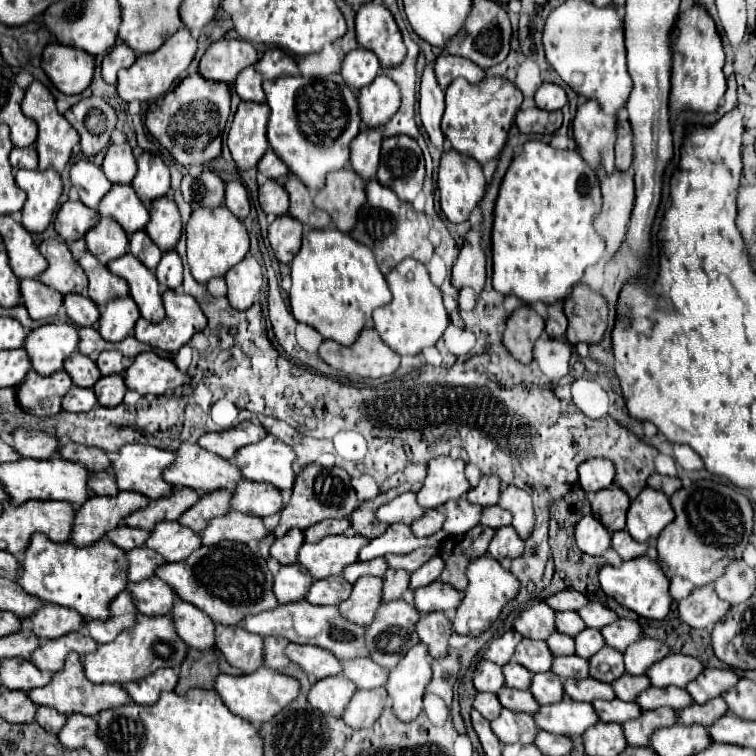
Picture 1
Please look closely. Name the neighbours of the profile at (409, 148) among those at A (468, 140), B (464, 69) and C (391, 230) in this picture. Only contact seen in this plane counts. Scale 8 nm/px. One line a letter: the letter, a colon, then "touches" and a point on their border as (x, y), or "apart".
A: apart
B: apart
C: touches (395, 194)

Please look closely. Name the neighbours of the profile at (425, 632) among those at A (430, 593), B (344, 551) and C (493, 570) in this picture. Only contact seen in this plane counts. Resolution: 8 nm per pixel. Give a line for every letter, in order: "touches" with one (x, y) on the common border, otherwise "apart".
A: touches (437, 610)
B: apart
C: touches (451, 624)

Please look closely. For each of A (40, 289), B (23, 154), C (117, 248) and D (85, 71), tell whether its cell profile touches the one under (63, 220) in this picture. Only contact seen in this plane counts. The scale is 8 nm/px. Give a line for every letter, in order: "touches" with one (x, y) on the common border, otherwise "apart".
A: apart
B: apart
C: touches (91, 227)
D: apart

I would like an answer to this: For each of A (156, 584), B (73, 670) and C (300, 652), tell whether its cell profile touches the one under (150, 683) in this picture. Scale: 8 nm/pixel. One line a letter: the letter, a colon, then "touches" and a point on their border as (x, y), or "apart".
A: apart
B: touches (126, 693)
C: apart

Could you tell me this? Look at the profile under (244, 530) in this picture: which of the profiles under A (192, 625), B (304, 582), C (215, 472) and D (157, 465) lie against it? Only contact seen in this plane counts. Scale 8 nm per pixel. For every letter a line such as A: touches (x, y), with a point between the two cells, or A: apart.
A: apart
B: apart
C: apart
D: apart

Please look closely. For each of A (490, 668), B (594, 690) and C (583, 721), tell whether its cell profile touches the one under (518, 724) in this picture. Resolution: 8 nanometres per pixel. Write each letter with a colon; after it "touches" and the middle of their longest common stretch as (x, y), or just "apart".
A: apart
B: apart
C: touches (535, 722)

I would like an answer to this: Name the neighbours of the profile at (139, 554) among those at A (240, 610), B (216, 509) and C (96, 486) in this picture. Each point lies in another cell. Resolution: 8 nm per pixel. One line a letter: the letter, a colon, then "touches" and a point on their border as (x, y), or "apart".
A: touches (159, 567)
B: apart
C: apart

